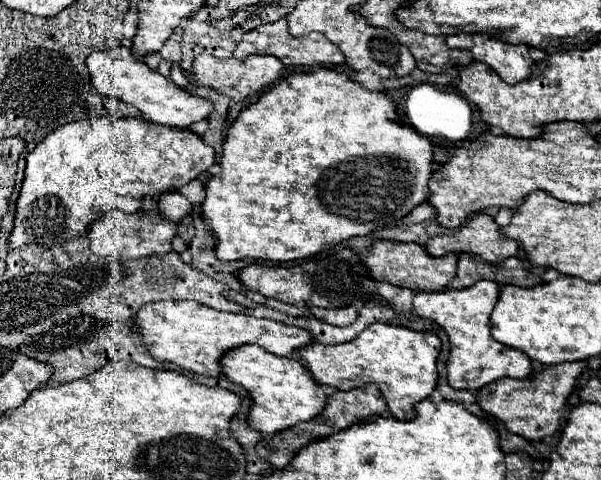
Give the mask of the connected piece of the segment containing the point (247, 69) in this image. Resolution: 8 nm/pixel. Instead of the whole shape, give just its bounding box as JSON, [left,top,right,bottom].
[193,54,283,102]

